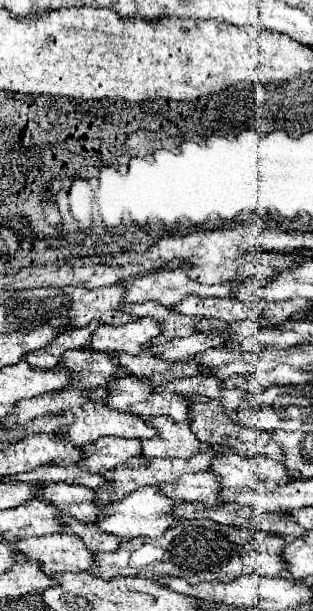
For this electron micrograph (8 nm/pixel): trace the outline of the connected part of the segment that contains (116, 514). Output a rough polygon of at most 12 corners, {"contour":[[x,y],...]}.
{"contour":[[143,486],[97,520],[121,538],[159,538],[177,520],[173,498]]}

